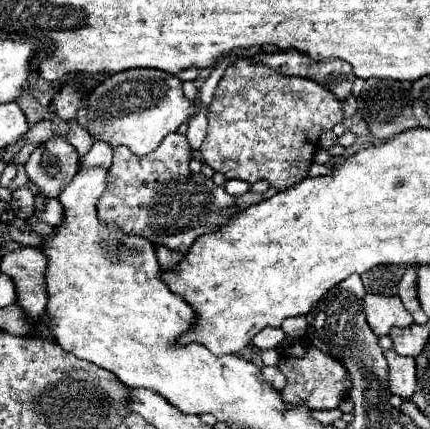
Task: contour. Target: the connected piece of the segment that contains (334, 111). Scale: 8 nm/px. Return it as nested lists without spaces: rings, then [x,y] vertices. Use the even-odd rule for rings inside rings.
[[[241,58],[225,70],[223,78],[217,84],[215,96],[207,110],[207,136],[199,152],[205,164],[209,164],[217,172],[223,172],[227,178],[247,180],[249,184],[255,184],[257,180],[267,180],[271,186],[285,190],[305,178],[307,168],[313,162],[313,154],[317,152],[321,130],[331,130],[341,120],[341,102],[317,82],[311,82],[309,78],[285,76],[275,72],[273,68],[267,68],[265,64],[253,62],[251,58]]]

